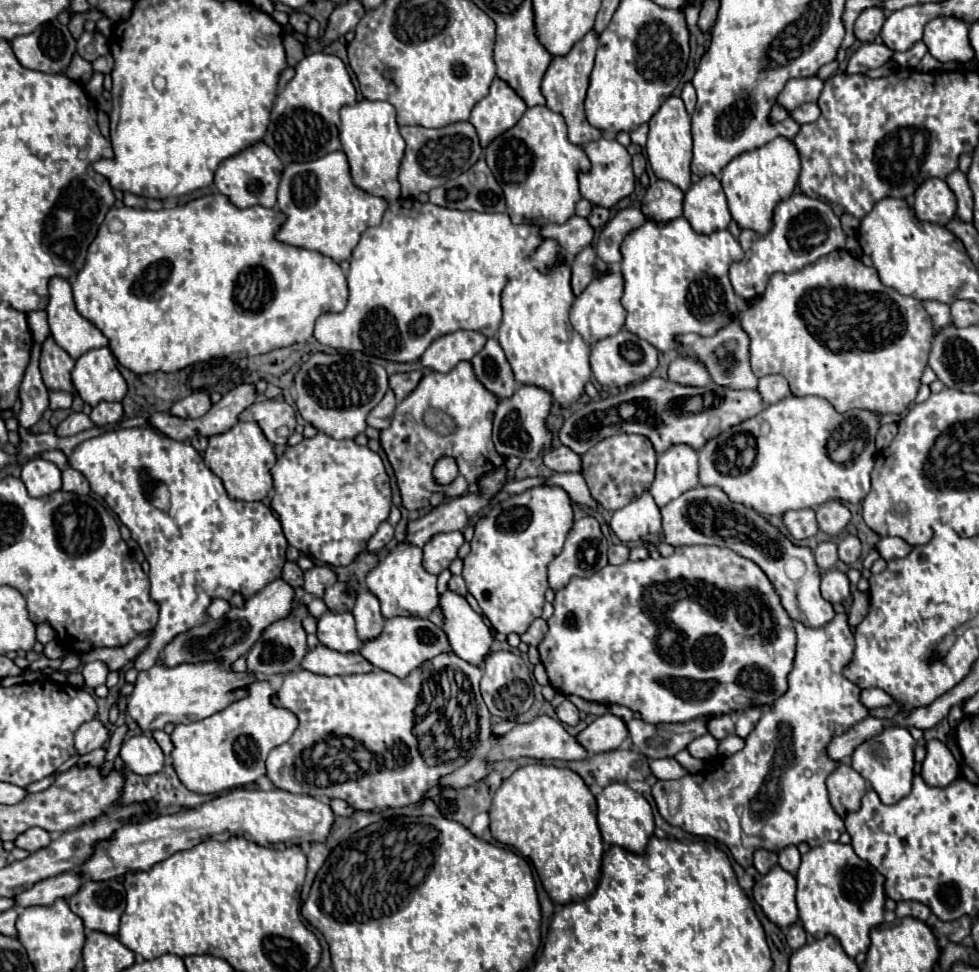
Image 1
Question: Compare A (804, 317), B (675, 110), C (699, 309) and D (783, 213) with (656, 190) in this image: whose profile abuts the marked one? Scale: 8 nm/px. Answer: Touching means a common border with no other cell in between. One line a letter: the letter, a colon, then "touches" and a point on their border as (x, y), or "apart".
A: apart
B: touches (670, 182)
C: touches (664, 222)
D: apart

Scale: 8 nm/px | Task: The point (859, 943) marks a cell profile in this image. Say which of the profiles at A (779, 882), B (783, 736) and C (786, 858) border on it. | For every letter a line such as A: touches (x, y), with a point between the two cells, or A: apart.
A: touches (795, 899)
B: touches (824, 842)
C: touches (799, 865)

